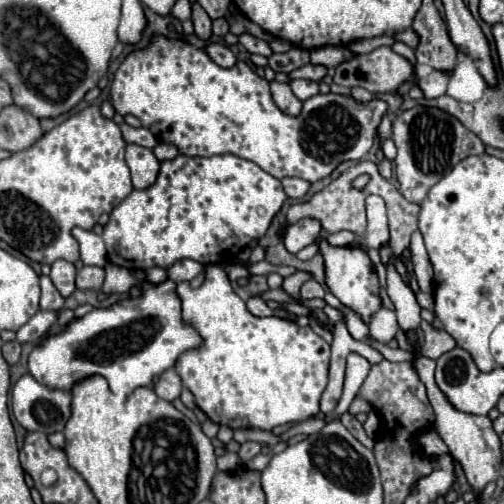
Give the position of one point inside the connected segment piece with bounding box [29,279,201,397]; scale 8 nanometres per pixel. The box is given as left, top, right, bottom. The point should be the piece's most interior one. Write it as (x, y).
(130, 343)

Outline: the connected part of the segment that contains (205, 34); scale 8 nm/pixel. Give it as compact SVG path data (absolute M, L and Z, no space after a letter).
M195 1L191 3L191 21L195 25L195 35L201 39L209 39L211 37L211 17L205 13L205 9Z

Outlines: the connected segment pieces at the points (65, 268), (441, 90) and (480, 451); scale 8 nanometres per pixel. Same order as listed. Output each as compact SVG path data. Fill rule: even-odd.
M59 259L59 261L55 261L55 263L51 265L51 279L53 279L55 287L59 289L59 293L61 293L63 297L73 295L73 291L77 289L77 287L75 287L75 273L77 273L77 271L75 271L75 265L69 263L69 261Z
M435 69L427 77L419 79L419 87L423 89L423 93L425 93L427 99L435 99L435 97L445 95L449 79L451 79L451 71L437 71Z
M415 351L413 357L413 367L421 379L421 383L427 387L427 397L429 403L435 411L435 425L437 425L437 433L439 437L445 441L445 445L449 447L451 455L455 457L455 461L459 461L465 469L467 481L471 483L473 491L483 489L489 481L495 481L501 473L501 441L497 437L497 433L491 427L491 419L485 415L471 415L471 413L463 413L459 409L455 409L447 397L443 395L443 391L437 387L433 371L435 371L435 361L429 357L423 357Z

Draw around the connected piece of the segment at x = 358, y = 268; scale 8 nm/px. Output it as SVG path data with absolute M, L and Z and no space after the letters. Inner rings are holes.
M325 237L319 243L319 253L325 261L325 285L327 289L345 305L349 307L361 321L369 325L373 313L381 309L381 285L377 277L377 269L373 267L373 261L369 259L367 251L363 247L333 247Z

